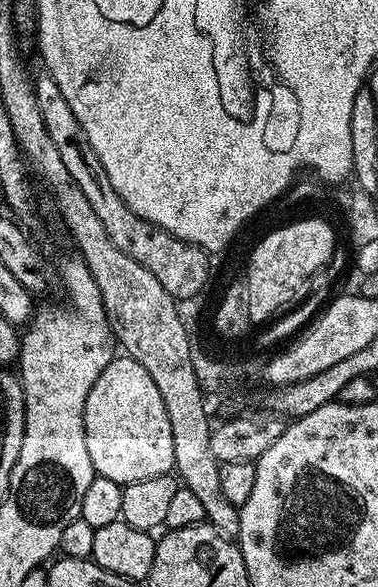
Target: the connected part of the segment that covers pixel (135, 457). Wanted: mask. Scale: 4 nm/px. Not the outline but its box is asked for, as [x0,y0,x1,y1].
[84,356,175,485]

